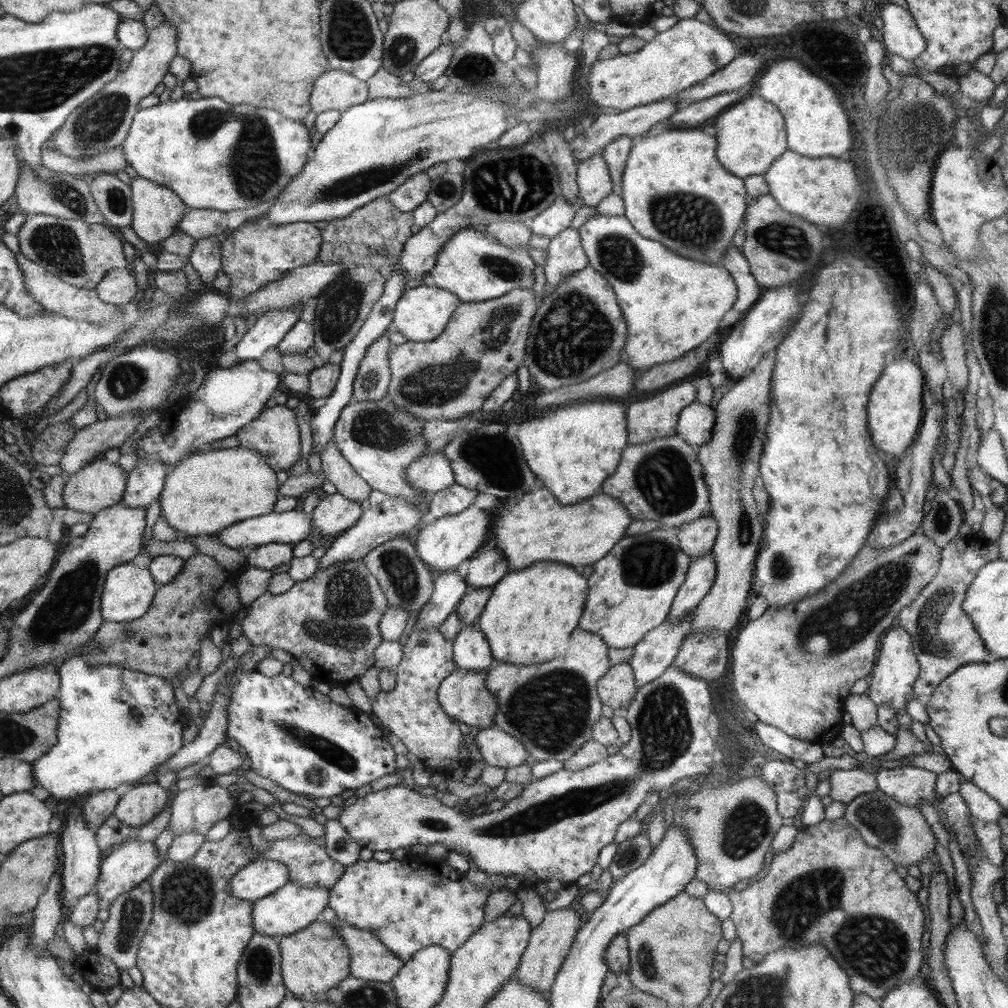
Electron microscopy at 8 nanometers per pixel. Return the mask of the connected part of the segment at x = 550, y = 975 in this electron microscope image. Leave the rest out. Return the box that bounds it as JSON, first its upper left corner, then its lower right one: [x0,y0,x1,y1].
[512,908,582,997]

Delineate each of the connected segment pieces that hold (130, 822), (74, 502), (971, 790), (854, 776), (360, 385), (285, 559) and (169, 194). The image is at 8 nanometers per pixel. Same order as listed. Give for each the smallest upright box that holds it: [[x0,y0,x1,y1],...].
[[113,783,168,827],[62,456,128,514],[959,780,1004,822],[829,768,877,804],[353,332,391,400],[247,543,293,571],[130,174,188,255]]

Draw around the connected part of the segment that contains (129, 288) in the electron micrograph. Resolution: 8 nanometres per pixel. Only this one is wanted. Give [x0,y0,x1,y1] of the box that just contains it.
[95,267,140,305]

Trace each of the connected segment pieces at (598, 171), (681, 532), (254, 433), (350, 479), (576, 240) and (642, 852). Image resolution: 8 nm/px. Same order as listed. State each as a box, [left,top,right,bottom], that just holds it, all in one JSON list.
[[577,154,613,207],[674,514,718,561],[235,404,300,472],[320,439,372,505],[543,227,589,299],[607,828,652,880]]

